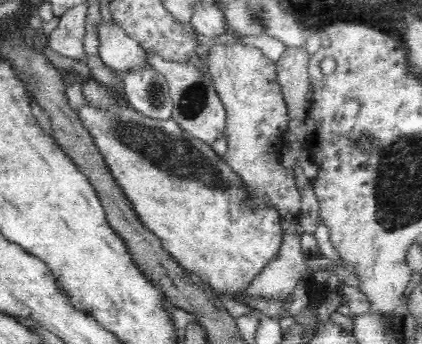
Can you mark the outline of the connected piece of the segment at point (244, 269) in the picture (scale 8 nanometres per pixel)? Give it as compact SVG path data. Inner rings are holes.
M123 101L123 109L117 110L112 114L104 114L104 112L98 112L96 108L86 105L78 114L80 121L83 122L83 126L90 131L92 137L94 138L95 145L99 148L99 151L104 156L106 164L114 177L118 185L124 190L128 200L132 202L136 214L140 216L142 222L152 231L158 238L161 239L161 244L166 248L166 251L170 252L182 266L184 266L188 272L194 273L202 283L206 283L208 287L212 287L214 291L217 291L221 295L226 295L226 298L235 299L256 309L256 311L261 311L263 315L267 315L272 319L284 319L284 317L290 317L290 311L288 311L288 301L294 299L294 295L290 292L287 296L283 298L266 298L266 296L248 296L246 291L250 289L252 281L262 273L262 269L272 263L274 259L278 259L280 255L280 249L282 249L282 243L285 235L285 229L283 228L282 220L280 217L280 212L274 204L270 202L264 202L263 204L258 204L257 206L252 206L250 199L252 199L252 194L250 194L250 188L246 186L244 178L238 175L238 172L232 170L230 164L226 162L224 157L220 157L212 145L193 137L192 134L188 133L174 118L170 117L168 119L156 119L151 117L146 117L141 115L138 111L132 109L127 102Z

